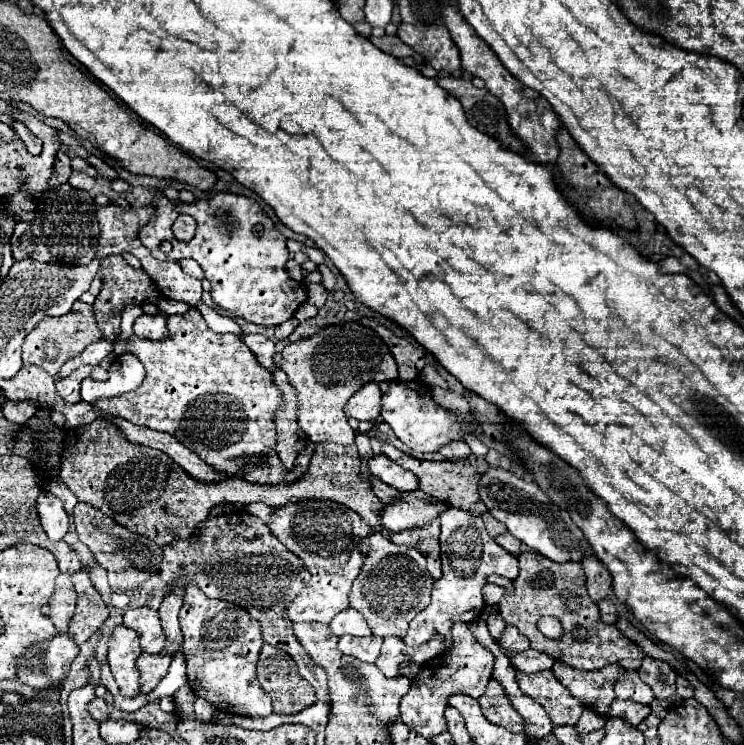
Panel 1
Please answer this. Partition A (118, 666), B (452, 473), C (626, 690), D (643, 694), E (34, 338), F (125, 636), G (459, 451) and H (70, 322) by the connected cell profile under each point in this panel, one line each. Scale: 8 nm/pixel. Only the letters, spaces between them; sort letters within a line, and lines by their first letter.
A F
B
C D
E H
G

